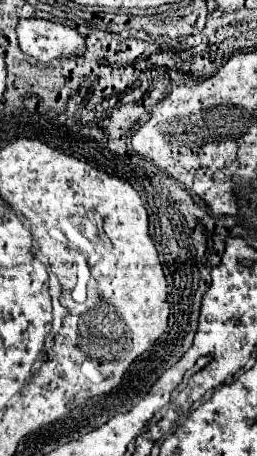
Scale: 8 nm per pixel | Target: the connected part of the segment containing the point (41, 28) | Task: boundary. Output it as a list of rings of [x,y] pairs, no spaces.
[[[21,19],[17,25],[21,51],[29,57],[47,63],[55,57],[81,55],[85,51],[83,37],[75,29],[45,19]]]

